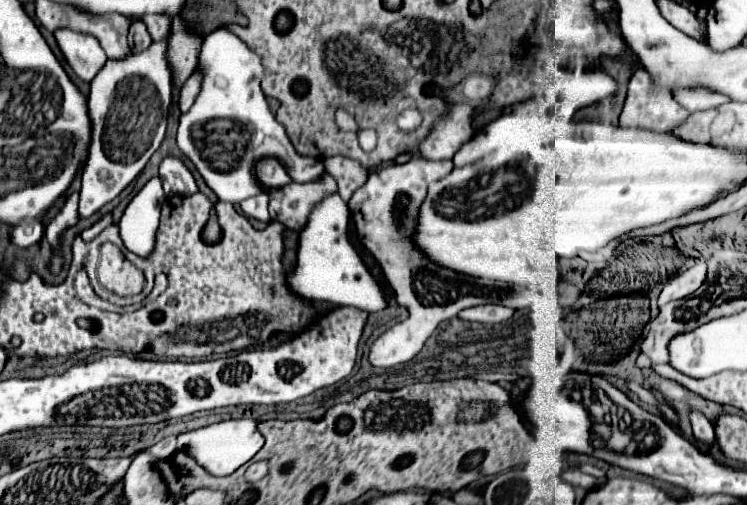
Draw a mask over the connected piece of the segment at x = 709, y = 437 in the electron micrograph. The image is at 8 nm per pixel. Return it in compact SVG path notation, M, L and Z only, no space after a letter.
M693 408L691 414L689 414L689 418L691 418L691 426L693 426L695 438L703 440L707 444L713 444L715 432L713 432L713 424L707 420L707 416L703 412L699 412L697 408Z

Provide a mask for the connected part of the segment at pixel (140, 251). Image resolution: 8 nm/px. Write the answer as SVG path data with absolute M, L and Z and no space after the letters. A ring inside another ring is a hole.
M151 178L129 202L119 220L119 236L129 252L141 258L153 254L163 202L165 194L161 192L159 178Z

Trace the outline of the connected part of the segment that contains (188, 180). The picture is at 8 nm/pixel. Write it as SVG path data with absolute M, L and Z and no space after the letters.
M165 158L159 166L159 176L163 180L163 188L167 196L191 196L197 192L197 184L193 174L179 158Z

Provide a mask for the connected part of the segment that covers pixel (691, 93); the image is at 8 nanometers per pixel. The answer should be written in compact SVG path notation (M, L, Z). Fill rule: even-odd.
M695 86L695 88L675 88L673 90L673 98L683 108L687 108L689 112L703 112L703 110L719 108L721 104L731 102L729 96L713 92L709 88L701 88L701 86Z

